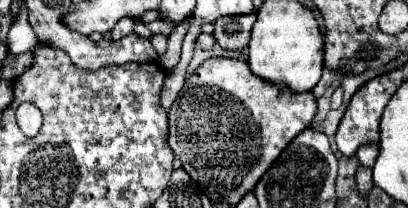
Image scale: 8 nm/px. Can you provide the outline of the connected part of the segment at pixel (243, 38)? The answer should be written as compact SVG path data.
M222 16L214 22L214 38L226 50L242 50L248 46L250 30L256 16Z

